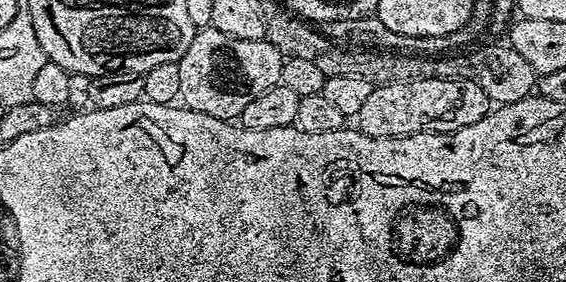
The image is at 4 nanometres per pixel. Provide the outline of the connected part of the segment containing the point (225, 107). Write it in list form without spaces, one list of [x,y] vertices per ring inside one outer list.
[[[197,29],[194,40],[190,40],[190,48],[186,48],[180,57],[178,73],[182,88],[179,101],[194,112],[232,122],[239,119],[242,108],[246,108],[254,96],[262,96],[266,88],[280,85],[284,59],[278,48],[264,38],[238,40],[234,36],[226,36],[226,32]]]

